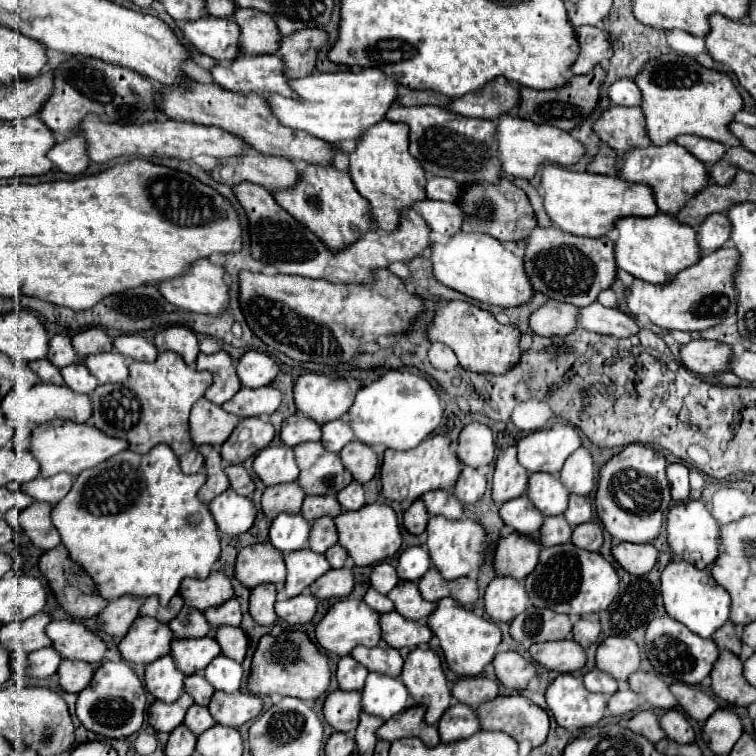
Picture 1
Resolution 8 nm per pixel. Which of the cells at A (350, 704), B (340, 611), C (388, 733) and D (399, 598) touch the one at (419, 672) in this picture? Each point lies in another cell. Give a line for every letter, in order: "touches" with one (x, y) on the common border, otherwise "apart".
A: apart
B: apart
C: touches (425, 713)
D: apart

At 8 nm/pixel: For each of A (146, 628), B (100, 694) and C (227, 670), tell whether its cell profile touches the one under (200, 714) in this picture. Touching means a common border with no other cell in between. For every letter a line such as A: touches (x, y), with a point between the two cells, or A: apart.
A: apart
B: apart
C: apart

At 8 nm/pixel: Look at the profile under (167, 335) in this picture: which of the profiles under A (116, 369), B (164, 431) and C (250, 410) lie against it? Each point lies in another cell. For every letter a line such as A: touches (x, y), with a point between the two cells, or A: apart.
A: apart
B: touches (179, 354)
C: apart

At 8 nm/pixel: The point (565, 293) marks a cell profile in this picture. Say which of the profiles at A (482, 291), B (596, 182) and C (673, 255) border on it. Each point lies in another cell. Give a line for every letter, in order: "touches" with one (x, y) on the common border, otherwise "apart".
A: touches (526, 274)
B: touches (575, 234)
C: touches (614, 256)

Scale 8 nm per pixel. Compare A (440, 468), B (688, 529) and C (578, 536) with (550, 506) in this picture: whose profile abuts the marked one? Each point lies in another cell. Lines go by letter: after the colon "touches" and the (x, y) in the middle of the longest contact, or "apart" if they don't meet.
A: apart
B: apart
C: apart

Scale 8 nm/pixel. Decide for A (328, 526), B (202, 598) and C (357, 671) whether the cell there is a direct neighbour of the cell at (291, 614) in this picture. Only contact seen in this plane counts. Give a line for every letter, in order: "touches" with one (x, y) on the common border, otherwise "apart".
A: apart
B: apart
C: apart

